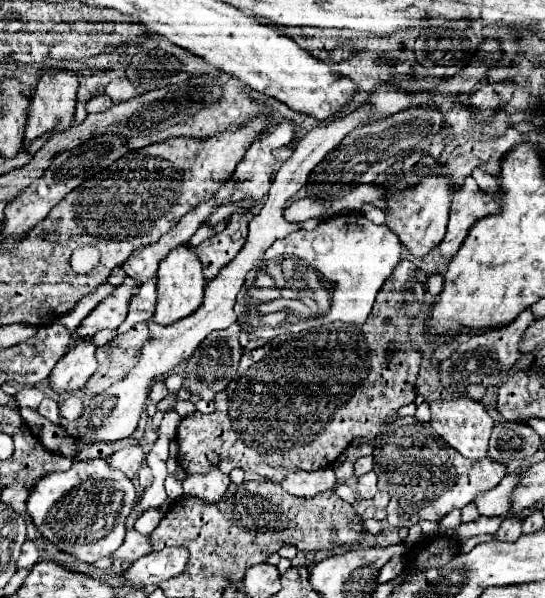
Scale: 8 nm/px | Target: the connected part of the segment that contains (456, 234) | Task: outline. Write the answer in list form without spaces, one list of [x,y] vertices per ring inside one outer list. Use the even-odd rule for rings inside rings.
[[[467,177],[463,187],[455,189],[453,193],[447,235],[437,245],[437,251],[441,253],[441,257],[453,257],[459,251],[469,227],[477,219],[497,213],[497,211],[499,211],[499,205],[493,203],[491,197],[481,195],[481,189],[475,179]]]

